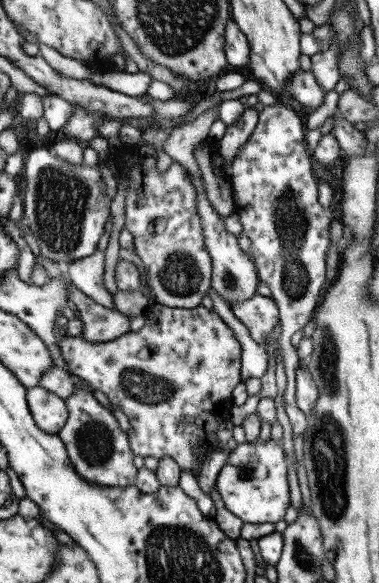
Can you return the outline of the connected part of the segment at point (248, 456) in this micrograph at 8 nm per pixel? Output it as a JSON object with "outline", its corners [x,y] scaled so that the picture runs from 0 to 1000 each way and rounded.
{"outline":[[[712,751],[628,760],[575,808],[565,835],[588,858],[591,871],[639,897],[712,895],[726,901],[744,894],[765,854],[755,828],[755,784],[741,763]]]}

